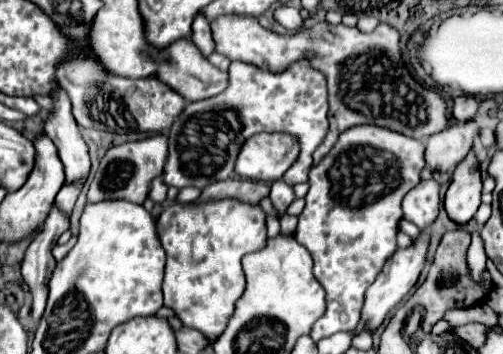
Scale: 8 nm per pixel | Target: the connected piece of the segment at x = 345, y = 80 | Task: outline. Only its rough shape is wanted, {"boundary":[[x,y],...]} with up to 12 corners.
{"boundary":[[248,16],[212,22],[216,52],[328,82],[318,164],[352,126],[420,140],[446,100],[402,60],[400,32],[316,22],[282,36]]}

